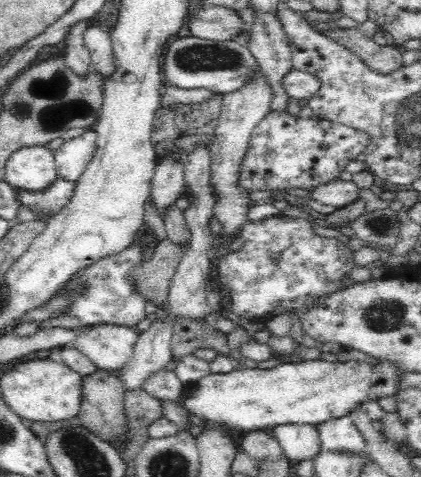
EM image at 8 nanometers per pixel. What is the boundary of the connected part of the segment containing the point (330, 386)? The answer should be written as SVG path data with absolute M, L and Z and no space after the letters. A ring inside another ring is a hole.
M310 360L300 363L281 362L274 368L234 369L226 374L210 373L204 378L194 382L192 388L182 388L182 398L174 400L182 406L187 415L198 417L202 421L218 424L226 430L240 430L244 433L250 431L270 431L280 424L310 424L320 425L329 419L341 418L348 415L351 409L361 406L366 400L376 400L382 396L396 394L398 378L404 371L396 369L390 361L380 361L378 365L368 365L358 361L326 361Z

